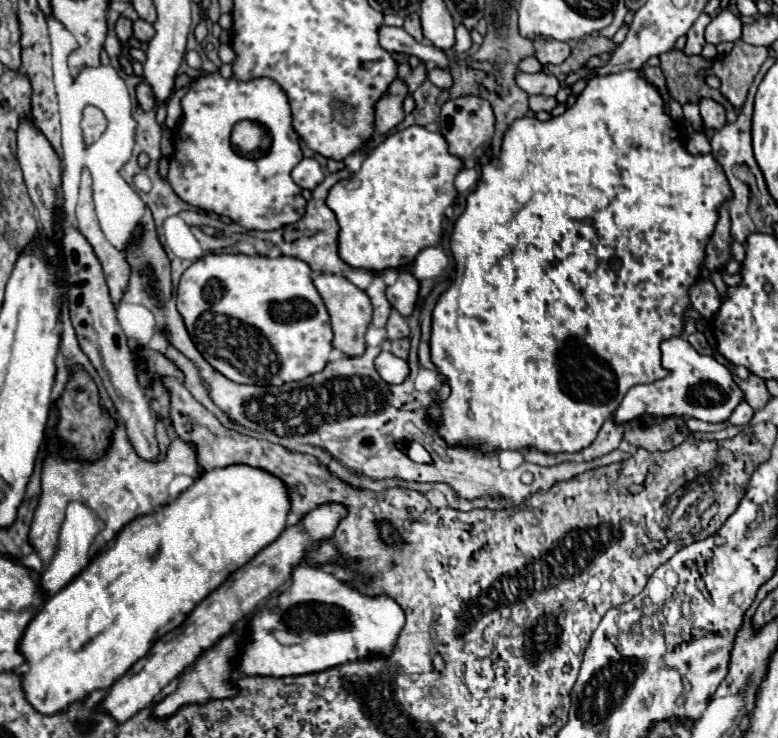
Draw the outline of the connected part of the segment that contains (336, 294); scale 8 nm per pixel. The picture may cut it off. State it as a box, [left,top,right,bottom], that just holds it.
[314,274,373,356]

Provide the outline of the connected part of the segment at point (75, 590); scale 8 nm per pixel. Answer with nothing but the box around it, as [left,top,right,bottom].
[18,464,290,716]

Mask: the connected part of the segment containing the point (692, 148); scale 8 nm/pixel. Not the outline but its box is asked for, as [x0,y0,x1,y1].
[686,132,710,154]

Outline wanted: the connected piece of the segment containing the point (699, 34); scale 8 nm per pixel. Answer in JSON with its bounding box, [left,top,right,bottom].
[684,14,710,54]

